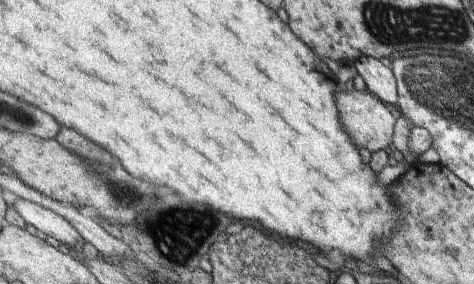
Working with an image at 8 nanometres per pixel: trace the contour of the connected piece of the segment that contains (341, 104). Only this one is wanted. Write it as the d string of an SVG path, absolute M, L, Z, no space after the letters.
M346 90L336 94L337 107L342 112L343 127L349 132L355 145L361 148L368 148L371 152L379 150L392 150L392 133L396 118L388 109L388 106L370 90L352 92Z

